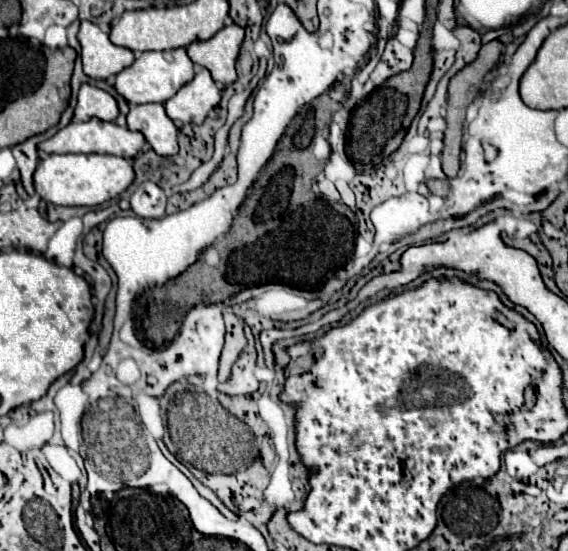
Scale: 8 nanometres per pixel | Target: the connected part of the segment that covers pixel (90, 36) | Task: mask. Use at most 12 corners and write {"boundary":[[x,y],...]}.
{"boundary":[[93,22],[77,38],[83,72],[107,80],[131,66],[135,54],[115,46]]}

